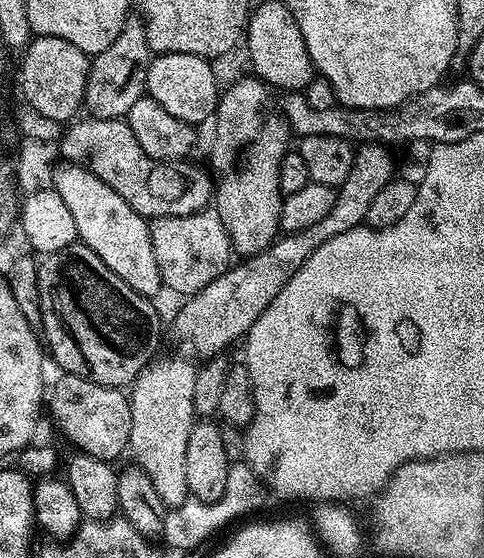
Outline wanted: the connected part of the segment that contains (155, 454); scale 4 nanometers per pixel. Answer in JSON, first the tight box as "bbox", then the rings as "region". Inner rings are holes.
{"bbox":[128,355,198,509],"region":[[[180,355],[160,358],[153,358],[131,384],[128,451],[136,458],[133,459],[135,466],[150,477],[165,508],[171,509],[190,498],[186,485],[186,441],[190,441],[190,429],[198,419],[194,407],[194,381],[198,367]]]}

